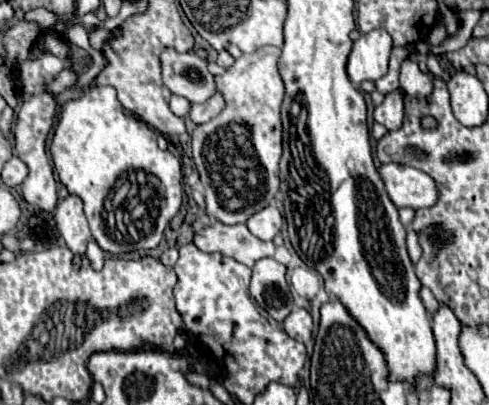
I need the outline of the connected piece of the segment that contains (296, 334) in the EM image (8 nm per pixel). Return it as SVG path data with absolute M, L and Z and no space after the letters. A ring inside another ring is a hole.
M294 309L294 311L284 319L282 327L284 327L284 331L286 331L290 337L306 343L306 341L312 337L312 329L314 329L312 315L310 315L306 309Z

